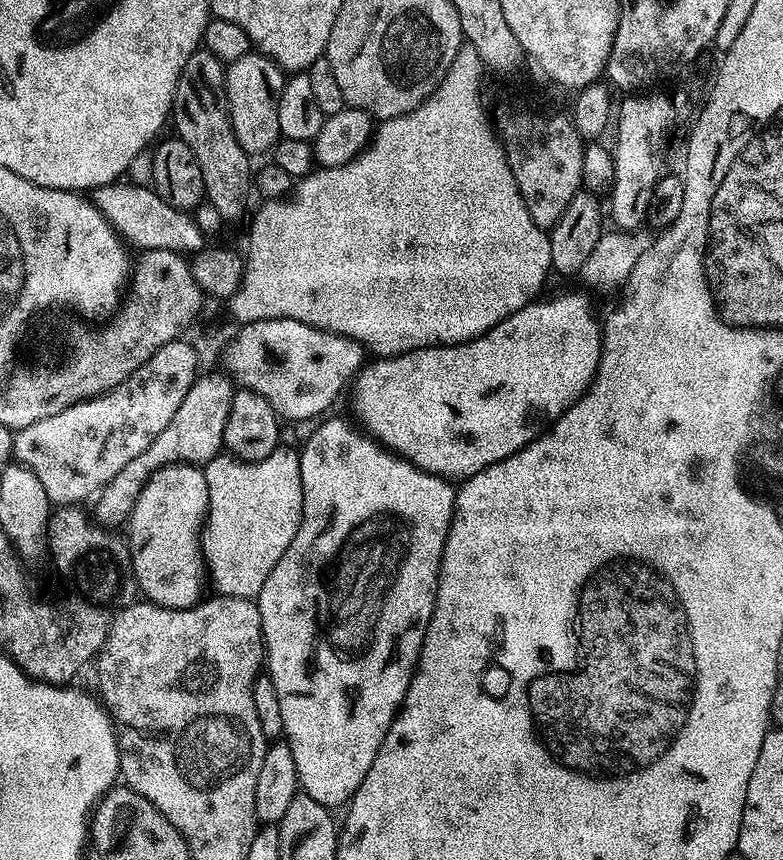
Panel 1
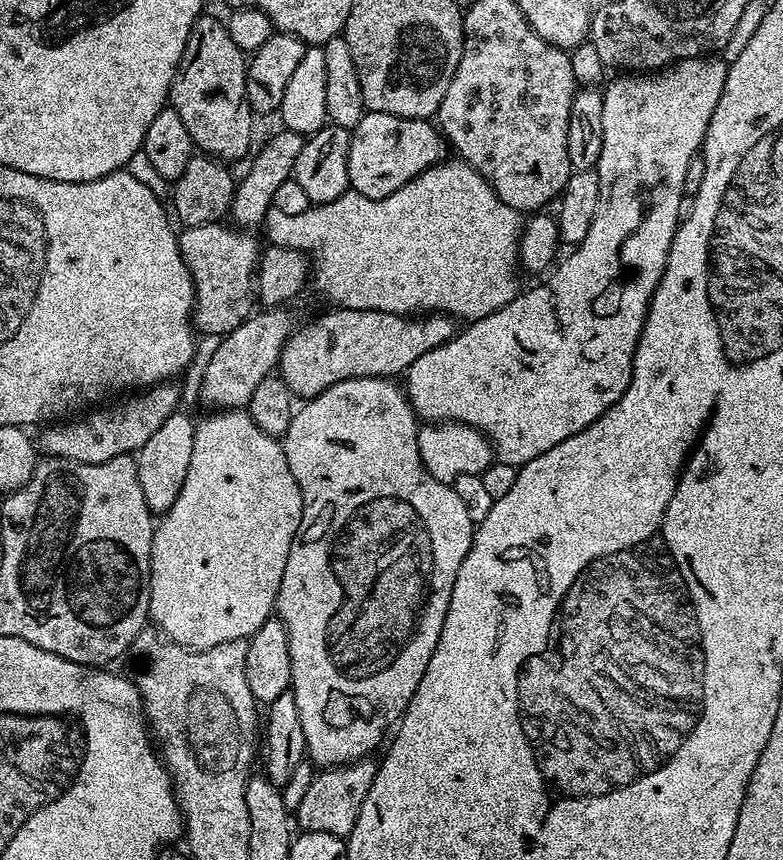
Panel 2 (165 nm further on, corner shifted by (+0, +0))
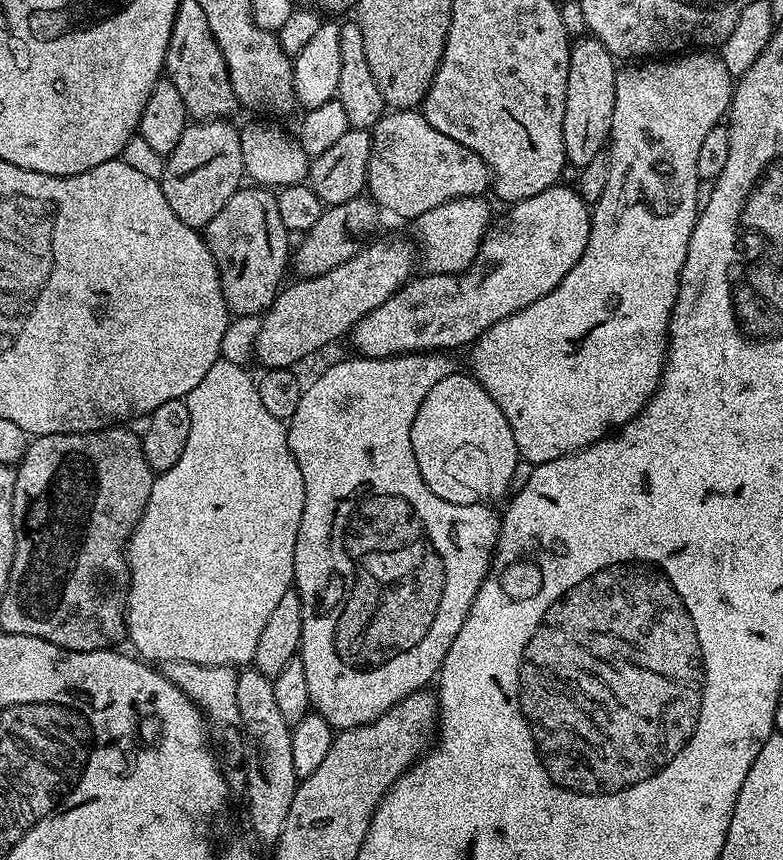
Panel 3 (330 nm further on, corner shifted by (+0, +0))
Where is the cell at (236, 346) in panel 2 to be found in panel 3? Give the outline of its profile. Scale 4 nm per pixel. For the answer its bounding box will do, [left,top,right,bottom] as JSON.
[254,239,418,369]

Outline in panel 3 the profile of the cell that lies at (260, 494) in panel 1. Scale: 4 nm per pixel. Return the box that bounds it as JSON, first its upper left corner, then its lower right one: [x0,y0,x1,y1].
[126,359,306,666]

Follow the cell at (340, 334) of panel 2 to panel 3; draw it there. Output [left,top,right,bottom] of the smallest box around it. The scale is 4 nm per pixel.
[350,186,592,358]

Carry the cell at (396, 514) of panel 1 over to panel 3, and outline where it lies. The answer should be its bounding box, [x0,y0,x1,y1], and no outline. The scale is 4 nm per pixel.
[286,351,501,730]

